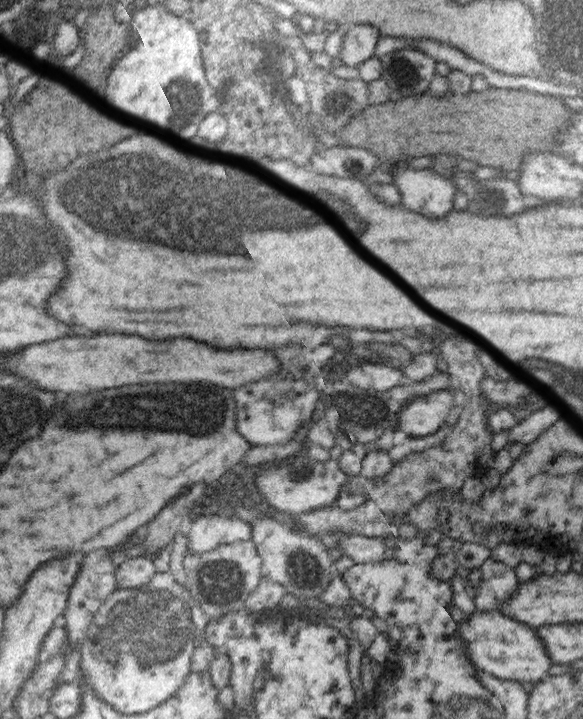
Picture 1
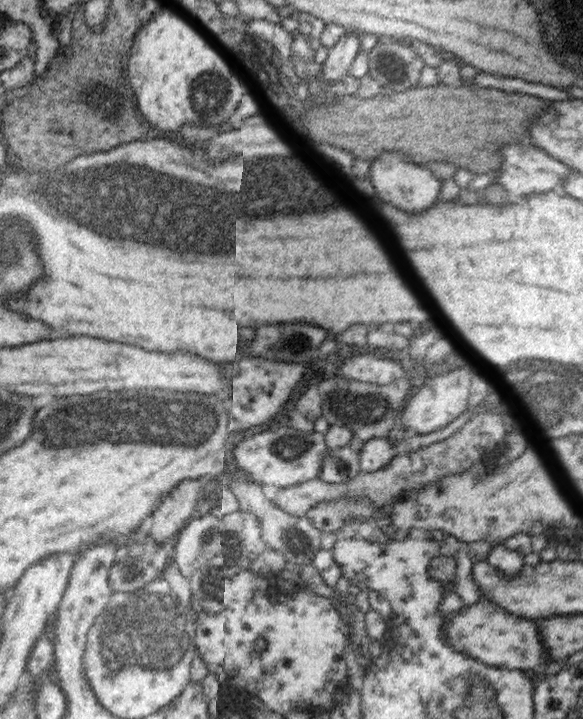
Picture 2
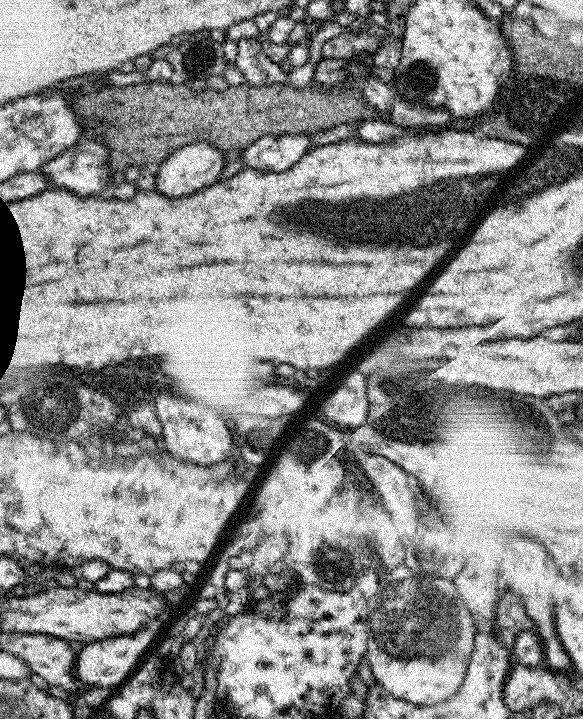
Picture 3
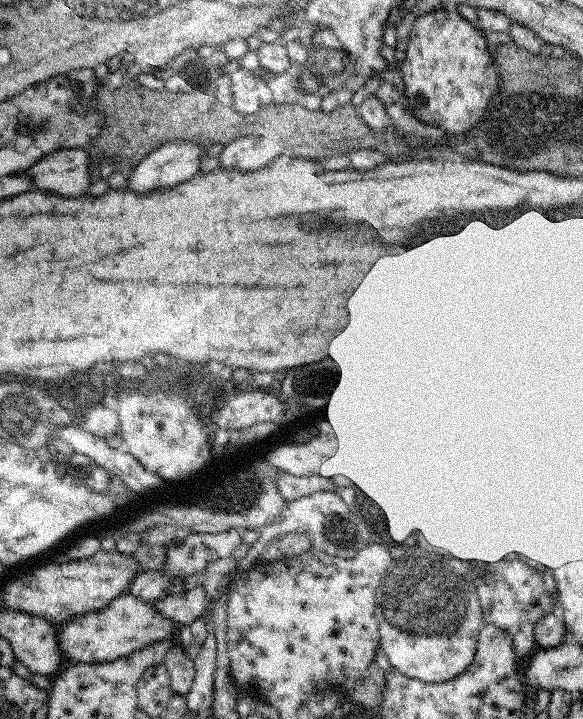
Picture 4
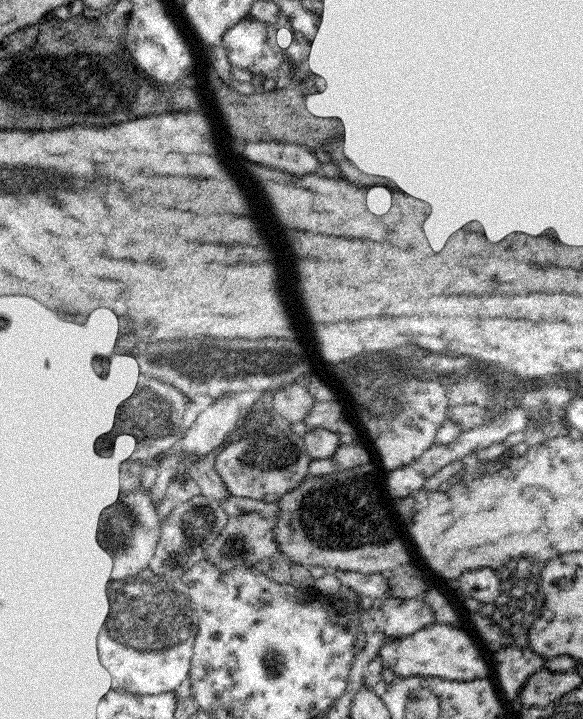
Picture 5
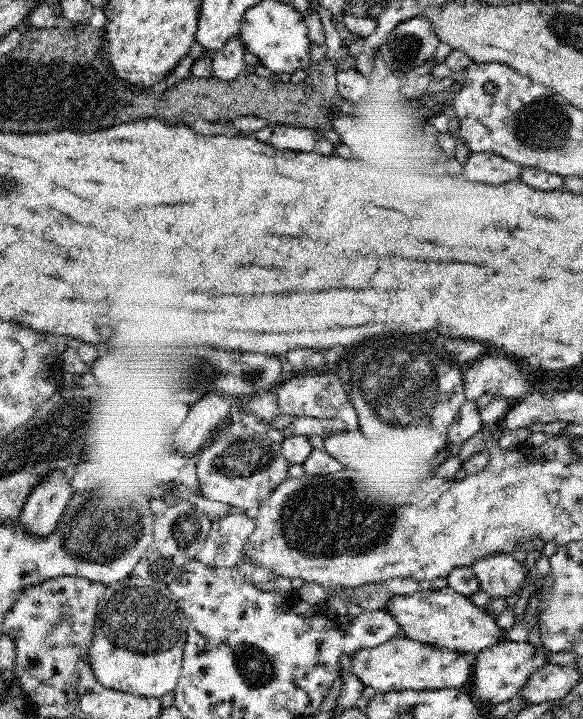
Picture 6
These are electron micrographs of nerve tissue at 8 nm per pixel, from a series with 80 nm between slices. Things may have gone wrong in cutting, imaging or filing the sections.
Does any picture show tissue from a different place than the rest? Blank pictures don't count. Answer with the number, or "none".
none

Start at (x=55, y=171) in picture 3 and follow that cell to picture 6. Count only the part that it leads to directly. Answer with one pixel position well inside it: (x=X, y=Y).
(x=484, y=168)

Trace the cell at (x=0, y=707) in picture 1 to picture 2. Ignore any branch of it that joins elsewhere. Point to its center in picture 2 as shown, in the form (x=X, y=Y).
(x=37, y=601)

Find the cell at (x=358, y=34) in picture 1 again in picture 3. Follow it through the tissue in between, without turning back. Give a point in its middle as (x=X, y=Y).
(x=258, y=71)

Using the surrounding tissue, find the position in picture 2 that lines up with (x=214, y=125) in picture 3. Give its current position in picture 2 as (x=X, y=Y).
(x=370, y=130)

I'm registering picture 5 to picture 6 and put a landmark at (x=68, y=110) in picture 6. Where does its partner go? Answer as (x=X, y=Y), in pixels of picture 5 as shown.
(x=83, y=102)

